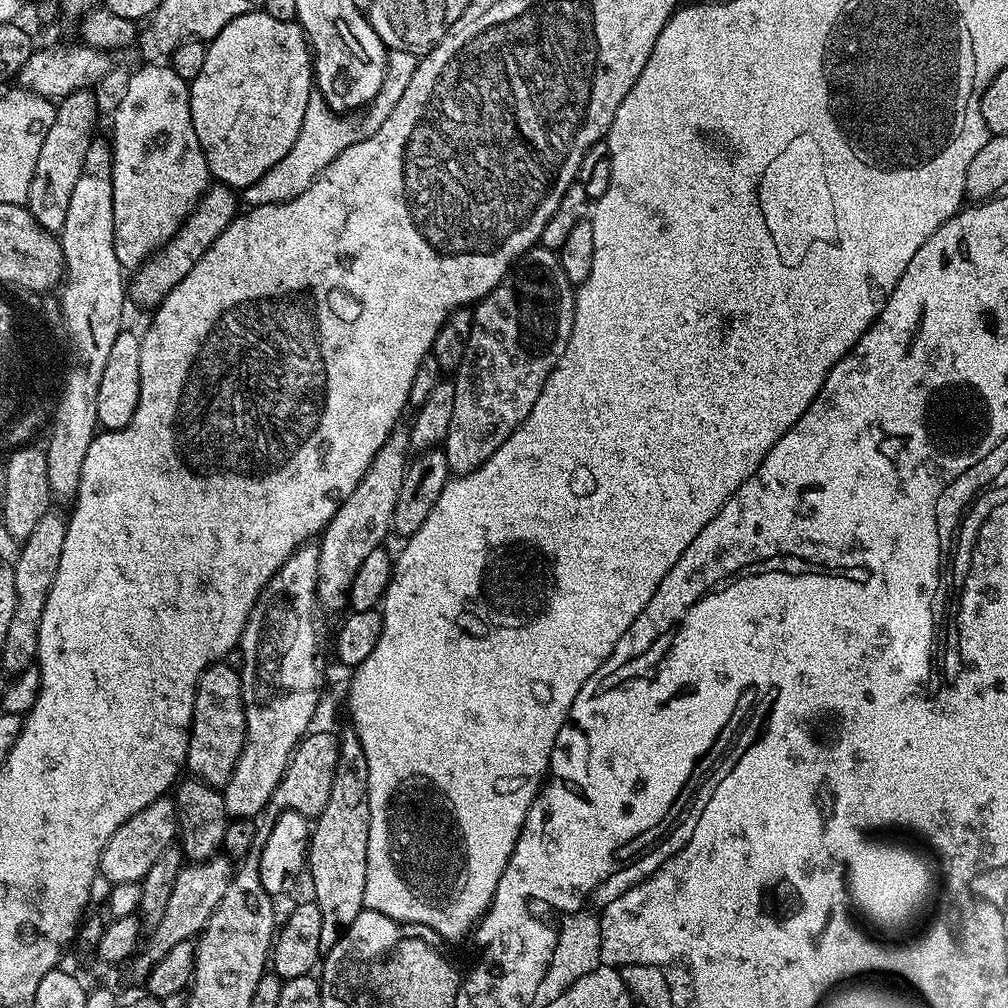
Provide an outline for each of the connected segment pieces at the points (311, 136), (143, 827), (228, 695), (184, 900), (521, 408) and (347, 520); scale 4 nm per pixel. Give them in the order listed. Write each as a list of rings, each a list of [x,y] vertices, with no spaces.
[[[406,50],[389,51],[388,69],[386,78],[382,82],[382,90],[378,90],[378,94],[366,105],[366,111],[363,113],[365,114],[364,128],[360,124],[351,124],[348,121],[351,119],[333,112],[319,94],[314,94],[310,102],[306,102],[306,118],[302,118],[302,130],[298,130],[298,138],[294,146],[290,146],[290,154],[286,154],[282,162],[270,166],[270,170],[266,170],[266,174],[262,174],[258,182],[243,189],[243,203],[245,200],[245,205],[259,206],[261,204],[281,204],[298,198],[298,194],[302,194],[302,190],[309,188],[318,178],[318,174],[322,174],[322,170],[326,170],[326,166],[330,166],[330,162],[334,162],[334,158],[342,154],[342,150],[358,143],[363,136],[373,136],[378,126],[382,126],[382,122],[390,118],[390,110],[398,106],[398,101],[401,100],[406,86],[410,86],[410,78],[414,78],[417,63],[418,57]]]
[[[162,795],[154,802],[150,802],[150,806],[138,810],[138,814],[134,814],[134,818],[118,826],[118,830],[114,830],[114,838],[110,838],[110,842],[106,842],[106,850],[102,850],[99,875],[103,879],[105,876],[109,880],[108,884],[112,886],[141,881],[146,870],[154,866],[158,854],[173,847],[177,836],[176,801],[167,795]]]
[[[228,662],[211,664],[201,674],[196,684],[194,714],[188,743],[187,771],[193,777],[203,780],[205,784],[213,786],[227,784],[242,754],[245,734],[246,718],[240,693],[240,673],[233,665],[231,668]]]
[[[217,854],[208,860],[185,863],[184,867],[180,869],[178,878],[174,878],[174,890],[170,894],[170,902],[166,902],[166,914],[162,914],[160,921],[151,929],[152,937],[149,938],[144,953],[140,957],[137,955],[131,961],[133,970],[140,975],[140,978],[147,977],[154,965],[166,953],[174,950],[174,946],[178,946],[178,942],[192,940],[199,937],[200,933],[204,931],[218,902],[222,902],[228,885],[232,882],[234,864],[227,859],[231,860],[227,855]]]
[[[539,246],[522,253],[520,259],[512,265],[512,269],[502,278],[502,282],[498,282],[498,286],[494,286],[494,290],[490,290],[490,294],[486,294],[475,305],[472,313],[470,338],[466,342],[466,354],[462,358],[460,367],[454,372],[454,415],[450,417],[450,430],[442,445],[448,459],[449,473],[473,472],[475,468],[482,466],[482,462],[486,462],[486,458],[490,458],[490,454],[494,454],[494,450],[498,450],[498,446],[502,446],[502,442],[506,442],[506,438],[510,438],[510,434],[514,434],[514,430],[528,417],[530,410],[534,410],[534,402],[538,402],[538,394],[542,394],[542,386],[546,386],[546,378],[550,378],[554,366],[558,366],[558,362],[566,350],[566,342],[570,342],[570,334],[574,326],[575,305],[574,285],[566,278],[566,270],[562,270],[559,255],[551,252],[549,248]]]
[[[397,426],[386,438],[382,450],[374,454],[374,462],[362,474],[362,482],[354,486],[354,494],[338,506],[334,518],[325,526],[318,540],[320,558],[318,560],[318,586],[316,599],[321,609],[329,608],[336,612],[348,603],[348,591],[354,582],[354,574],[366,562],[366,557],[374,549],[385,543],[384,539],[392,532],[394,506],[402,490],[402,478],[410,463],[412,443],[408,437],[408,428]]]

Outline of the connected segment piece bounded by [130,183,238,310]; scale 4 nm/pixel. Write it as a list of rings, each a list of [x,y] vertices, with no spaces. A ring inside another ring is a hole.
[[[217,183],[215,186],[209,187],[203,199],[185,218],[184,225],[174,233],[172,239],[163,248],[156,251],[146,263],[135,269],[133,276],[136,277],[133,280],[131,277],[130,280],[131,303],[133,300],[134,303],[148,308],[147,310],[155,309],[156,305],[162,303],[170,294],[170,290],[174,290],[174,286],[178,286],[178,282],[182,282],[182,278],[186,278],[186,274],[190,274],[190,270],[194,270],[198,258],[202,258],[202,254],[206,254],[206,250],[210,250],[210,246],[216,241],[218,234],[222,234],[222,230],[226,230],[226,226],[230,226],[230,222],[238,214],[236,200],[238,204],[237,193],[226,184]]]

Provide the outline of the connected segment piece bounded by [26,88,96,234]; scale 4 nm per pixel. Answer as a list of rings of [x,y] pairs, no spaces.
[[[80,88],[56,104],[56,117],[46,130],[42,150],[38,150],[38,162],[34,162],[34,178],[30,178],[28,208],[33,218],[53,234],[59,234],[66,222],[66,209],[70,207],[70,194],[82,174],[82,162],[86,162],[86,150],[90,150],[96,128],[96,96],[88,88]]]

